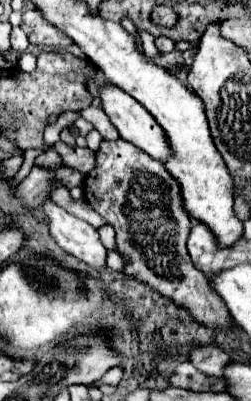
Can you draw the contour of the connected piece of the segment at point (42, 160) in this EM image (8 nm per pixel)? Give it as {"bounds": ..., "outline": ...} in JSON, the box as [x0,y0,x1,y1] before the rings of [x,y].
{"bounds":[35,151,61,167],"outline":[[[45,151],[35,159],[35,165],[41,165],[41,167],[57,167],[59,163],[61,163],[61,157],[57,151]]]}

